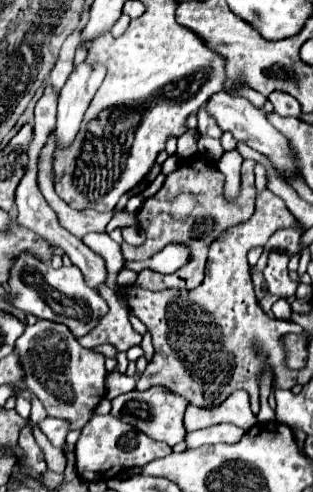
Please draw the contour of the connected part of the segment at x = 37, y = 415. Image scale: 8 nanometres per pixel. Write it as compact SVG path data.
M33 398L31 401L31 413L29 418L31 422L38 424L46 417L47 413L42 403L37 398Z

